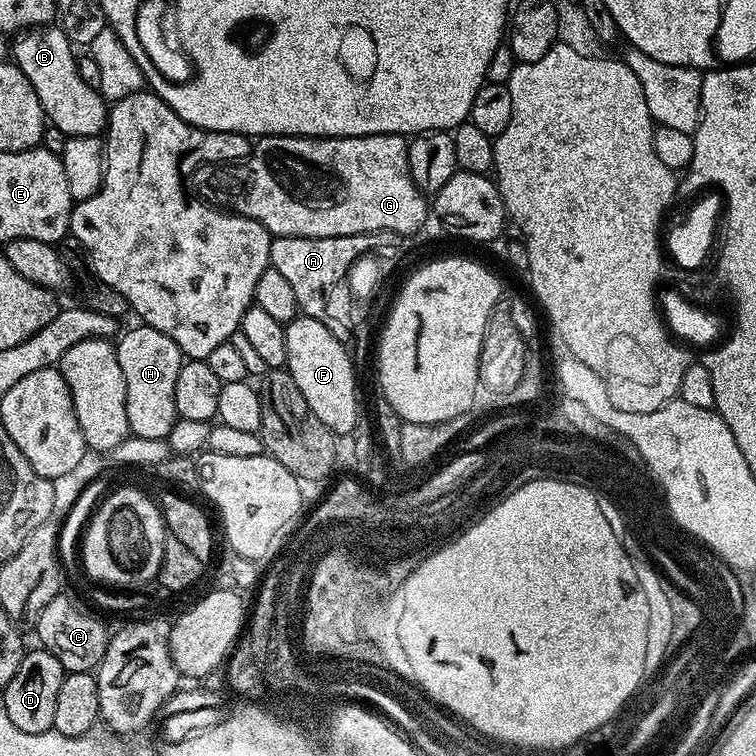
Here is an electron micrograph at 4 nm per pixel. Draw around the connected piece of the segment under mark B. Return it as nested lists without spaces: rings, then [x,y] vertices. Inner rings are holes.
[[[35,26],[21,31],[10,44],[11,59],[34,86],[47,123],[58,127],[66,137],[100,136],[108,127],[109,105],[97,89],[82,82],[82,74],[76,69],[78,56],[72,51],[72,41],[59,26]]]

